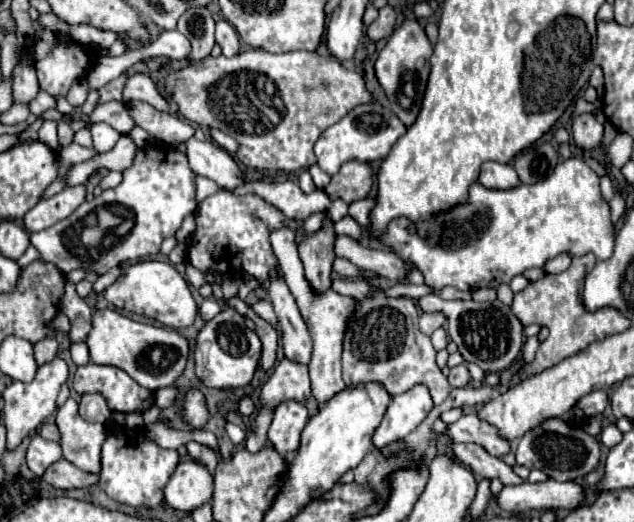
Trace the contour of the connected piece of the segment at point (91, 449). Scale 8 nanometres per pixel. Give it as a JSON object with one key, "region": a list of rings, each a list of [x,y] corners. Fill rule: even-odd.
{"region":[[[72,397],[58,409],[56,425],[62,433],[60,445],[64,459],[82,471],[100,473],[100,449],[106,439],[104,425],[84,421],[78,415],[78,403]]]}

